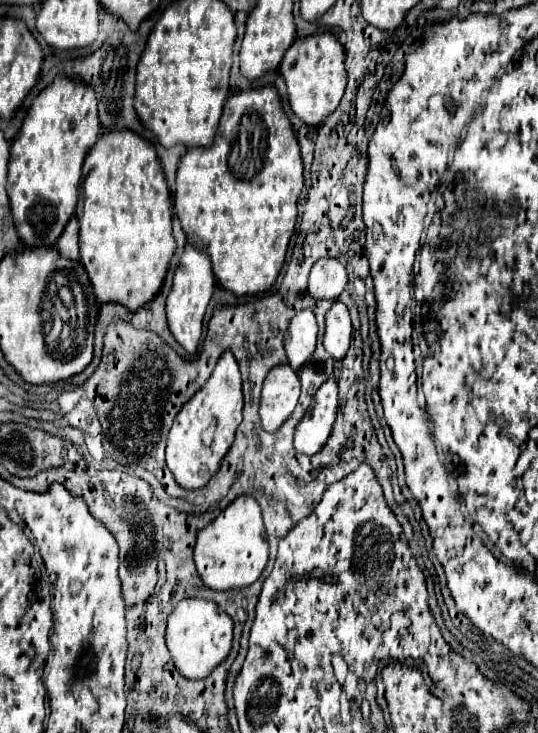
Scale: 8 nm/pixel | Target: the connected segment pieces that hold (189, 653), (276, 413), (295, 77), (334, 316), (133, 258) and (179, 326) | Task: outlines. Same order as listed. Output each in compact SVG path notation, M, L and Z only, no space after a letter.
M184 599L168 617L166 647L172 655L176 669L188 679L206 677L232 647L232 619L214 603L206 599Z
M276 365L268 371L262 399L260 399L260 421L262 429L274 433L294 411L300 395L298 373L288 365Z
M314 33L308 37L298 37L288 49L288 53L284 53L280 73L288 85L288 99L292 111L306 125L320 125L330 113L334 113L346 89L344 47L332 33Z
M340 301L332 305L332 309L326 313L326 333L324 333L324 347L334 359L342 359L350 347L350 313L348 307Z
M124 129L100 135L96 145L86 155L82 173L82 201L76 211L80 221L80 263L88 271L100 303L116 301L126 309L136 311L160 289L170 257L176 249L176 241L172 237L172 201L164 169L154 145L134 131Z
M190 243L186 245L182 259L180 259L182 267L178 267L174 271L172 277L172 287L166 299L166 315L168 315L168 325L172 335L176 337L176 341L188 351L194 353L198 349L198 341L202 335L202 319L208 307L208 301L212 297L212 289L214 289L214 273L212 273L212 263L208 253L192 247Z

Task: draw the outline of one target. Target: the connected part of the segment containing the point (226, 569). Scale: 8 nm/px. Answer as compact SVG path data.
M252 495L236 497L210 525L198 533L194 561L200 579L214 591L248 587L262 575L268 563L268 543L260 505Z

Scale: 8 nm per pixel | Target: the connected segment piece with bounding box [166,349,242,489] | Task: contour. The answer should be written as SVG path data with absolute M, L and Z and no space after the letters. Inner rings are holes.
M224 351L200 391L192 401L186 401L180 409L172 429L168 433L166 463L174 473L174 479L184 489L200 489L218 471L218 465L234 441L234 433L242 421L242 381L238 363L232 351Z

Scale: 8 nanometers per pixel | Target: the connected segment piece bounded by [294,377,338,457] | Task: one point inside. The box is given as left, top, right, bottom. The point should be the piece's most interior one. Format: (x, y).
(311, 433)

